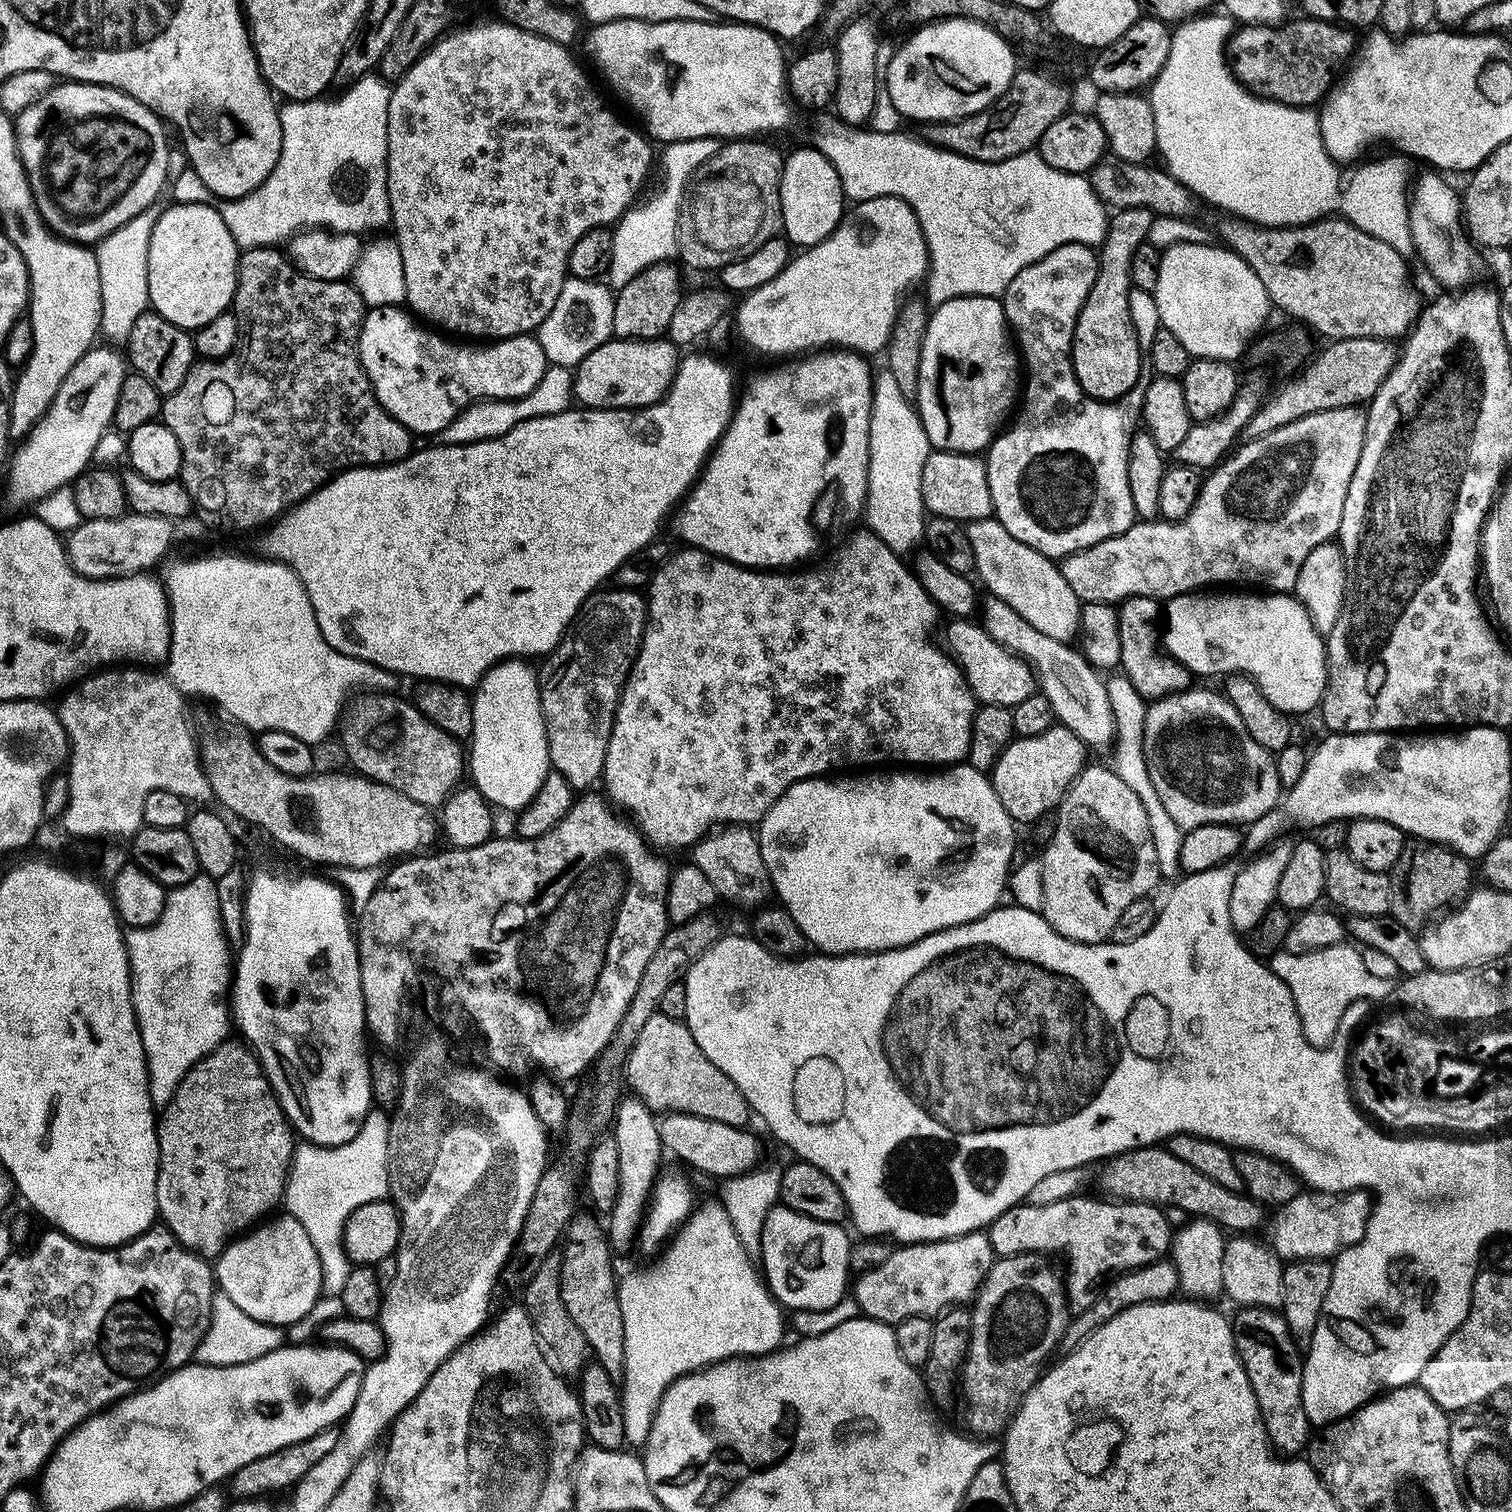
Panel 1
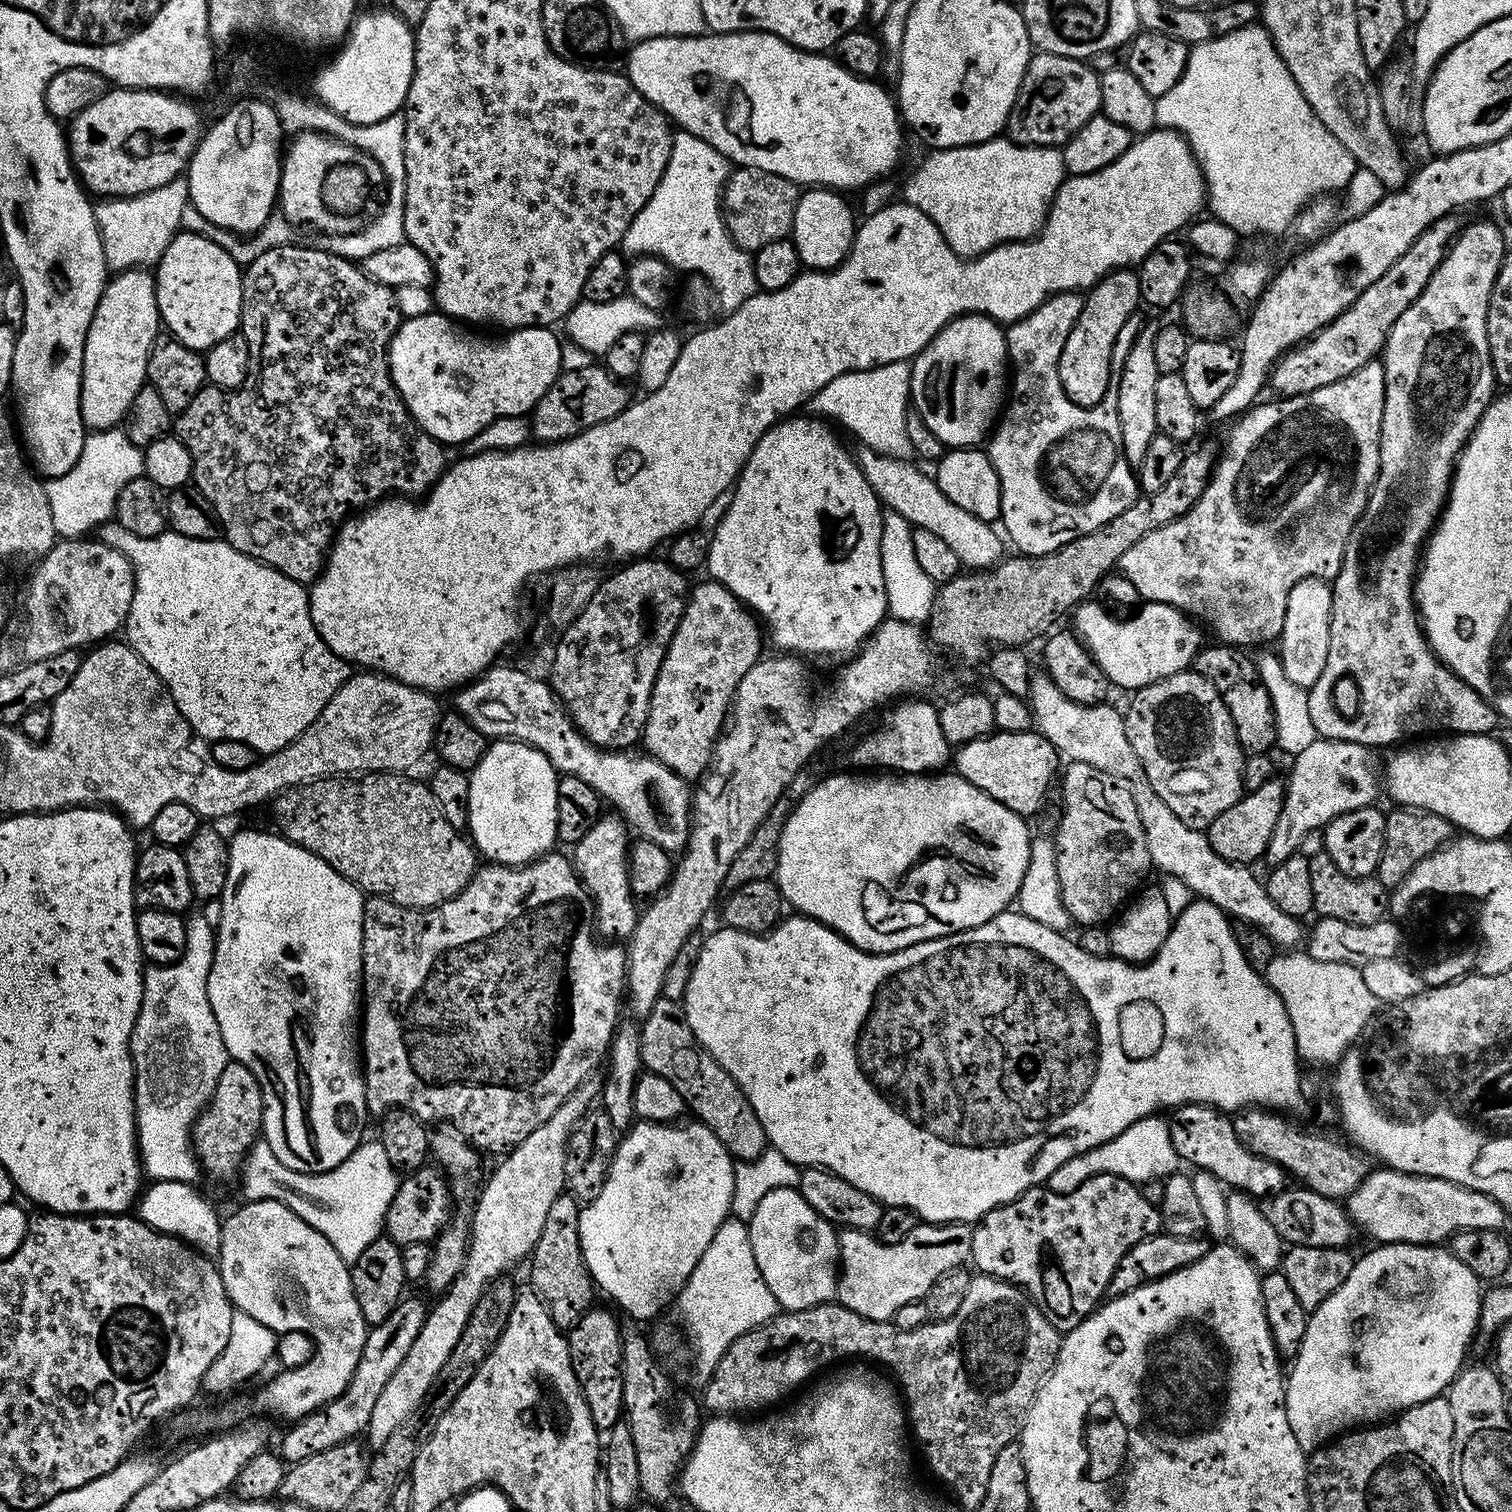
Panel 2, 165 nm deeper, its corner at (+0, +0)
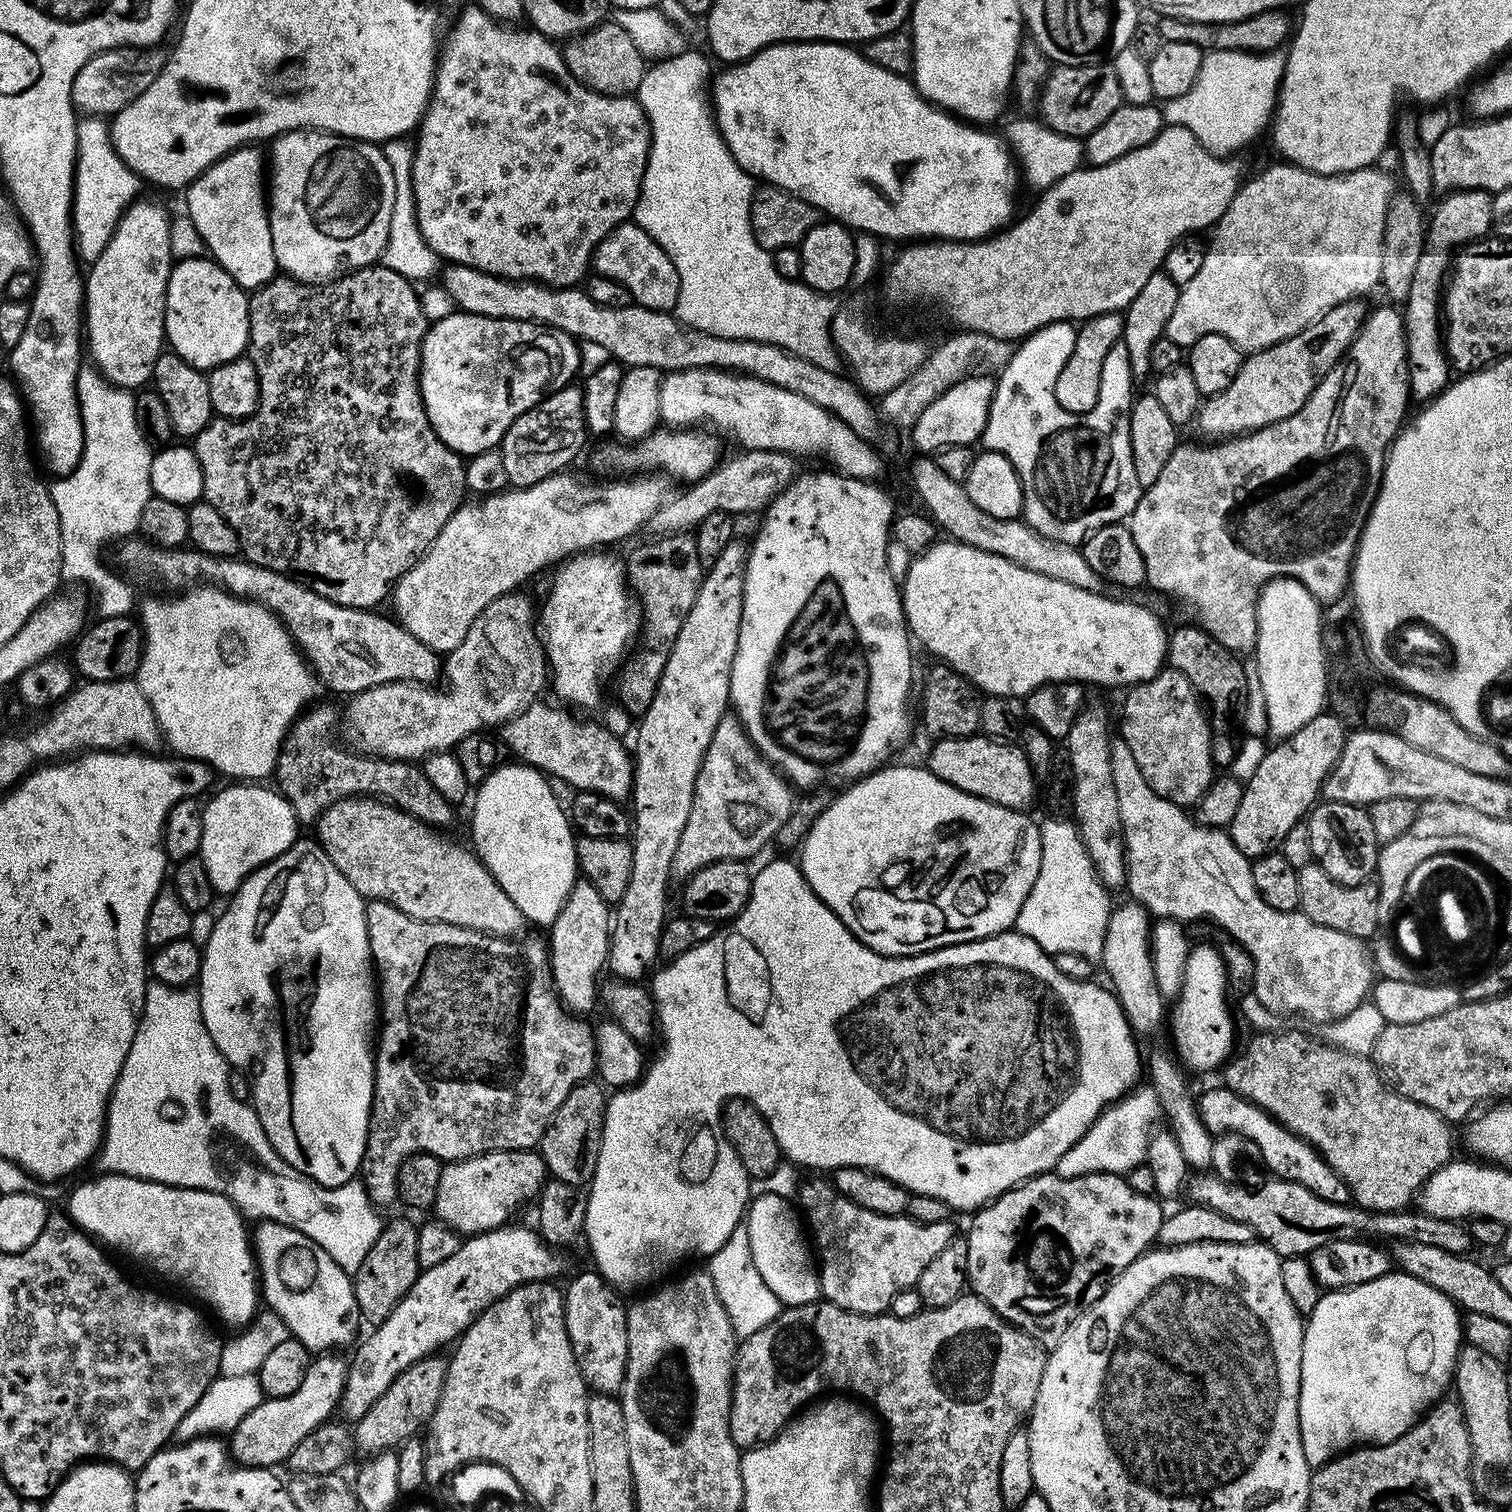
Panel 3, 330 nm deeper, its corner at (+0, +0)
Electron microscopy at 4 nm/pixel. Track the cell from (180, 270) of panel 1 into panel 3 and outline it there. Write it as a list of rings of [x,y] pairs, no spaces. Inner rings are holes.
[[[195,256],[189,260],[176,260],[166,286],[166,308],[164,309],[164,334],[166,344],[190,366],[211,370],[245,355],[248,347],[248,296],[221,264],[211,258]]]

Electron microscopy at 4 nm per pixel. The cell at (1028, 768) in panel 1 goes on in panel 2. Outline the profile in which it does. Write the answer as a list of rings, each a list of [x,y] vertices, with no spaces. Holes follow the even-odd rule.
[[[1036,730],[1018,734],[993,731],[990,736],[959,745],[954,752],[954,764],[955,760],[955,771],[966,778],[966,782],[978,786],[978,790],[1025,818],[1035,817],[1046,790],[1053,787],[1055,780],[1052,779],[1058,776],[1056,748]]]

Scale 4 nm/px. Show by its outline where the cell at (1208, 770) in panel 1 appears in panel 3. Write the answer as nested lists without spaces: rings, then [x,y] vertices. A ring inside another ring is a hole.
[[[1168,666],[1153,680],[1131,685],[1126,695],[1119,735],[1134,753],[1142,778],[1154,794],[1181,806],[1195,806],[1212,784],[1214,765],[1212,726],[1190,678]]]

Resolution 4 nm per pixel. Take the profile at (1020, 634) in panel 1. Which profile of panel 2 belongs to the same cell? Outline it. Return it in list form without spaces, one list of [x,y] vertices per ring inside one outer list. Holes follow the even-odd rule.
[[[1046,674],[1033,675],[1027,699],[1032,705],[1035,727],[1055,746],[1063,759],[1065,756],[1065,761],[1086,762],[1086,766],[1106,770],[1106,774],[1122,778],[1132,788],[1134,806],[1138,806],[1138,818],[1142,818],[1142,830],[1146,830],[1150,858],[1157,869],[1161,868],[1164,876],[1181,879],[1193,897],[1208,900],[1229,917],[1245,920],[1247,924],[1262,929],[1277,946],[1299,938],[1301,921],[1290,914],[1282,914],[1282,910],[1270,902],[1261,877],[1256,877],[1251,867],[1214,854],[1214,846],[1208,844],[1207,835],[1199,828],[1186,826],[1186,822],[1182,822],[1182,818],[1178,818],[1178,814],[1174,814],[1174,810],[1170,810],[1158,794],[1154,794],[1154,786],[1150,786],[1146,770],[1142,770],[1142,762],[1138,762],[1138,754],[1134,754],[1134,746],[1130,746],[1130,738],[1126,738],[1121,709],[1111,708],[1108,702],[1074,702],[1066,698],[1066,694],[1062,694],[1062,690],[1058,690]]]

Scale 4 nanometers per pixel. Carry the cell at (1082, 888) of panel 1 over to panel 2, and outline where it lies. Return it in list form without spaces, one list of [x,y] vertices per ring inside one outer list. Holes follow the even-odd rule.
[[[1071,762],[1067,767],[1068,769],[1066,769],[1065,772],[1063,769],[1062,772],[1062,780],[1064,776],[1064,781],[1062,781],[1062,787],[1064,790],[1064,813],[1062,814],[1062,822],[1058,826],[1058,830],[1054,837],[1060,893],[1062,894],[1062,902],[1066,906],[1069,917],[1071,917],[1075,923],[1077,920],[1077,925],[1100,926],[1105,922],[1111,921],[1113,917],[1115,917],[1117,913],[1125,907],[1126,901],[1129,897],[1131,897],[1133,893],[1135,893],[1137,889],[1145,883],[1144,875],[1146,875],[1150,870],[1153,871],[1154,865],[1150,858],[1150,846],[1146,842],[1146,830],[1142,830],[1142,818],[1138,818],[1138,806],[1134,806],[1134,794],[1132,793],[1132,788],[1128,783],[1114,774],[1106,774],[1106,770],[1098,770],[1094,766],[1086,766],[1086,762]]]

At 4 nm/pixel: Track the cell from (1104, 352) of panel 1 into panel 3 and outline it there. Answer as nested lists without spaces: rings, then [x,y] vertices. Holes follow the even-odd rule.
[[[1119,312],[1098,314],[1079,325],[1074,350],[1070,350],[1070,358],[1066,358],[1066,366],[1062,366],[1062,374],[1058,374],[1058,382],[1054,386],[1054,398],[1058,398],[1058,406],[1062,406],[1062,410],[1079,416],[1094,410],[1100,397],[1106,354],[1110,354],[1110,350],[1114,350],[1114,346],[1123,339],[1124,317]]]

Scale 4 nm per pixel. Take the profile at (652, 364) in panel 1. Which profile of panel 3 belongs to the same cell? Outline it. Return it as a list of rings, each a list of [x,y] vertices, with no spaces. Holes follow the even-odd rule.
[[[569,386],[558,390],[554,394],[544,397],[540,404],[535,404],[526,414],[514,418],[510,430],[506,430],[503,440],[498,445],[502,454],[502,462],[506,466],[506,478],[513,488],[529,488],[542,478],[553,476],[555,472],[565,471],[568,464],[580,452],[580,447],[586,441],[584,427],[584,389],[580,386]]]

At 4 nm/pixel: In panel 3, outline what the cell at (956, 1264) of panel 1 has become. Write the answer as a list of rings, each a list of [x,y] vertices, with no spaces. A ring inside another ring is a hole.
[[[828,1178],[805,1179],[798,1189],[799,1200],[799,1211],[810,1229],[814,1252],[818,1257],[821,1297],[827,1303],[837,1304],[863,1316],[887,1313],[894,1294],[907,1288],[915,1288],[918,1278],[922,1278],[922,1270],[926,1270],[926,1266],[930,1266],[930,1261],[946,1246],[950,1246],[950,1242],[958,1235],[958,1228],[955,1228],[952,1220],[919,1224],[907,1214],[883,1216],[874,1214],[874,1210],[862,1210],[862,1206],[850,1202],[850,1198],[843,1196]]]

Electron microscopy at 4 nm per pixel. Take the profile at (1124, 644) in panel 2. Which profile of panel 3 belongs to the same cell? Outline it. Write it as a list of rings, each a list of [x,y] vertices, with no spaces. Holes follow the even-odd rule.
[[[951,538],[941,539],[939,542],[930,545],[926,551],[919,553],[913,559],[912,564],[908,568],[908,573],[904,575],[902,581],[902,599],[904,602],[904,619],[908,622],[908,631],[914,637],[915,643],[925,648],[932,656],[937,656],[937,661],[943,662],[947,667],[952,668],[960,676],[965,676],[967,680],[971,682],[981,693],[989,696],[1015,696],[1017,698],[1023,698],[1031,694],[1036,688],[1041,688],[1043,684],[1062,684],[1065,682],[1083,682],[1088,684],[1101,684],[1104,688],[1121,688],[1121,690],[1127,689],[1133,684],[1141,684],[1147,680],[1153,680],[1153,678],[1160,673],[1165,667],[1168,659],[1168,637],[1170,635],[1169,629],[1164,629],[1164,624],[1151,612],[1148,608],[1143,608],[1140,604],[1131,604],[1128,600],[1111,600],[1110,597],[1104,596],[1100,592],[1091,592],[1090,590],[1082,590],[1078,586],[1070,586],[1066,582],[1061,580],[1055,580],[1054,578],[1046,578],[1042,574],[1034,574],[1030,570],[1026,570],[1022,566],[1018,566],[1014,562],[1010,562],[1006,558],[998,558],[998,554],[986,554],[986,550],[978,550],[974,546],[966,546],[965,544],[959,544],[957,540]]]

